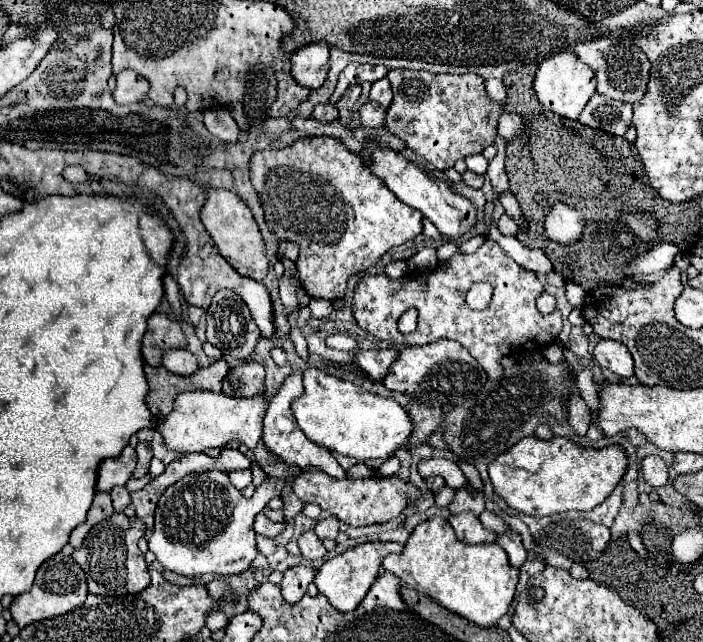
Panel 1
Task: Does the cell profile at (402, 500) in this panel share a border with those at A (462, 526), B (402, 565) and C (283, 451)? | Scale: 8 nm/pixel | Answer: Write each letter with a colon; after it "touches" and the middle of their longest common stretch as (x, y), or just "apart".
A: apart
B: apart
C: touches (325, 472)

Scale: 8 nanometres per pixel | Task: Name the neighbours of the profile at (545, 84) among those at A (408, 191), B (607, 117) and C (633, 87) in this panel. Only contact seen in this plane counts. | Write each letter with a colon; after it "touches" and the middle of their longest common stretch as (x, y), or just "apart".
A: apart
B: touches (585, 106)
C: touches (588, 66)

